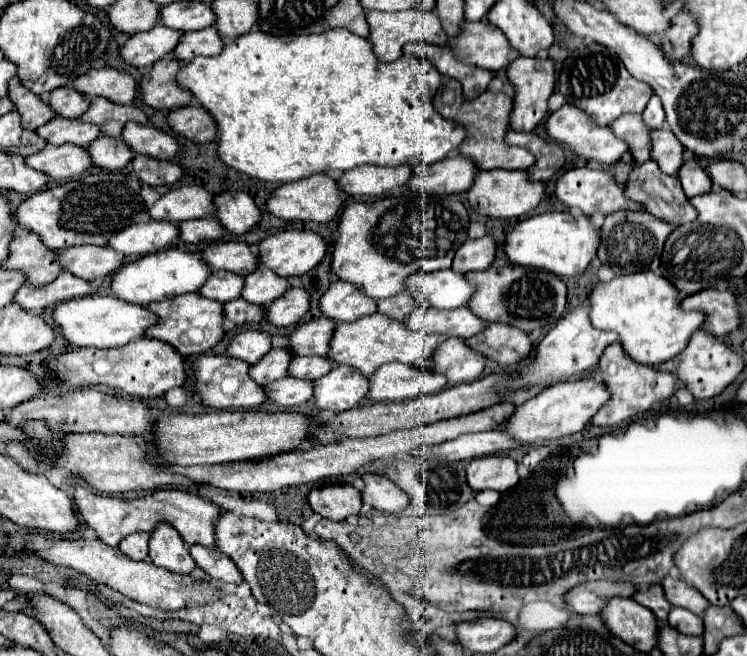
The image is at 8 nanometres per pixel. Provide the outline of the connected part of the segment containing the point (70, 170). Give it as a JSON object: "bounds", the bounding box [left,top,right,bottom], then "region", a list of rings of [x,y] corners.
{"bounds":[25,143,91,181],"region":[[[69,143],[63,147],[45,145],[43,151],[27,157],[25,161],[27,167],[45,173],[53,181],[69,181],[91,167],[87,151],[83,147],[75,147]]]}

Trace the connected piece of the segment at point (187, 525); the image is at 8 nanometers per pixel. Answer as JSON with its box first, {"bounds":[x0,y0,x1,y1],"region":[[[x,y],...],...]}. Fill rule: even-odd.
{"bounds":[75,485,221,547],"region":[[[77,485],[75,505],[77,505],[79,517],[91,529],[95,529],[95,533],[101,537],[103,543],[111,547],[117,547],[119,541],[131,533],[139,533],[139,531],[153,533],[159,523],[169,523],[187,545],[199,543],[199,545],[211,547],[215,545],[215,521],[221,515],[219,505],[207,499],[201,499],[193,493],[187,493],[187,491],[157,491],[147,497],[125,501],[117,497],[101,497],[101,495],[95,495],[89,487]]]}

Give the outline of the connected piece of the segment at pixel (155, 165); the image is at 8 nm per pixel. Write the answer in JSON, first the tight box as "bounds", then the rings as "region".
{"bounds":[131,155,183,187],"region":[[[135,155],[131,165],[133,165],[133,173],[139,177],[139,181],[147,183],[151,187],[173,185],[183,175],[183,169],[177,163],[147,159],[145,155]]]}

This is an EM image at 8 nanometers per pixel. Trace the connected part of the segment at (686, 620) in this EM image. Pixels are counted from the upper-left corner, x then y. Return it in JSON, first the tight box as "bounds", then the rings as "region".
{"bounds":[669,607,703,635],"region":[[[681,607],[671,609],[669,625],[673,629],[677,629],[679,633],[685,633],[685,635],[701,635],[703,633],[703,619],[693,615],[687,609],[681,609]]]}

